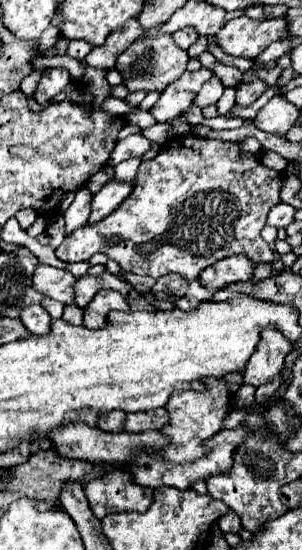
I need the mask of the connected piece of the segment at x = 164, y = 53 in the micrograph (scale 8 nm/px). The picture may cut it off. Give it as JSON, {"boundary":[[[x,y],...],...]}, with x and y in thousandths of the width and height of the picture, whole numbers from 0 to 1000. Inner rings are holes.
{"boundary":[[[470,65],[464,73],[444,73],[411,98],[391,102],[384,127],[404,135],[411,156],[430,167],[450,167],[450,164],[477,164],[477,167],[523,164],[523,167],[536,167],[550,160],[550,153],[563,153],[570,145],[596,142],[596,135],[616,131],[616,113],[623,113],[616,91],[589,87],[576,80],[570,65],[510,65],[510,69]]]}

